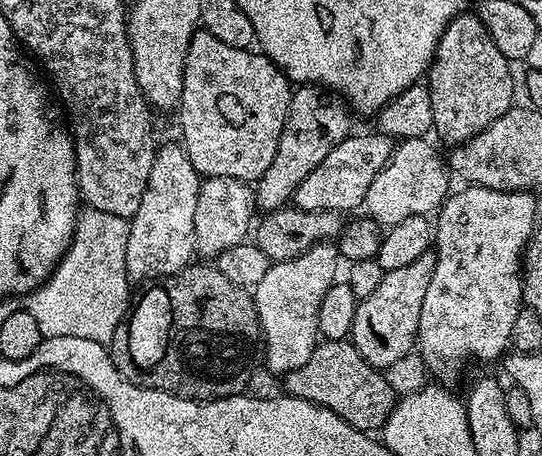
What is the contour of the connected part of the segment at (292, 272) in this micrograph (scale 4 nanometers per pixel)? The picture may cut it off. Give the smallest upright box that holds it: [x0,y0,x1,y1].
[253,243,341,375]

